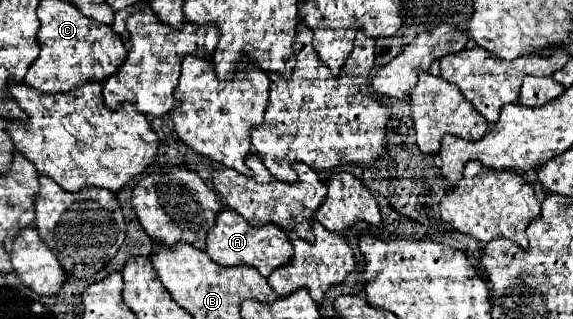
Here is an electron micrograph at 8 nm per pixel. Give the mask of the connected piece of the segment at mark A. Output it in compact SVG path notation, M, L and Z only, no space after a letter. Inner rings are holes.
M222 209L216 215L216 221L212 225L212 229L206 235L206 253L210 255L212 261L232 267L232 265L252 265L260 271L260 275L268 277L276 267L288 263L288 259L292 257L294 249L288 241L288 235L284 229L280 229L274 223L266 223L262 227L254 227L248 221L244 221L244 217L240 217L236 211L232 209Z

